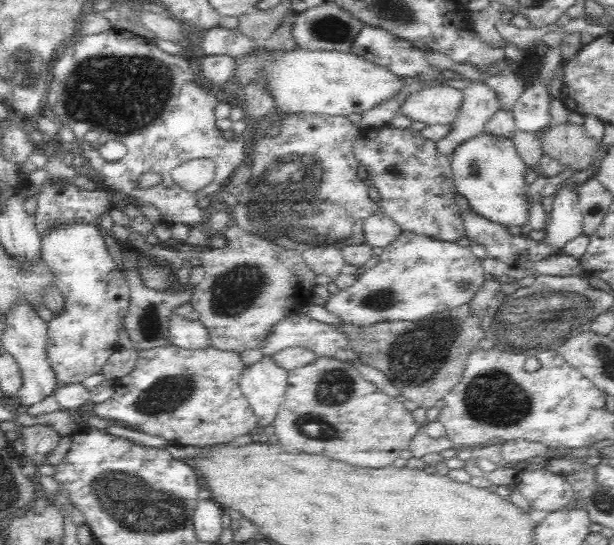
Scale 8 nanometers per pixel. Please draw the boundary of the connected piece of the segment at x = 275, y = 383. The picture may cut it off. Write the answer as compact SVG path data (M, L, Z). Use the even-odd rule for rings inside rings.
M269 356L244 366L239 381L240 391L254 409L258 430L268 426L278 412L286 387L289 386L287 379L287 370L278 367Z

